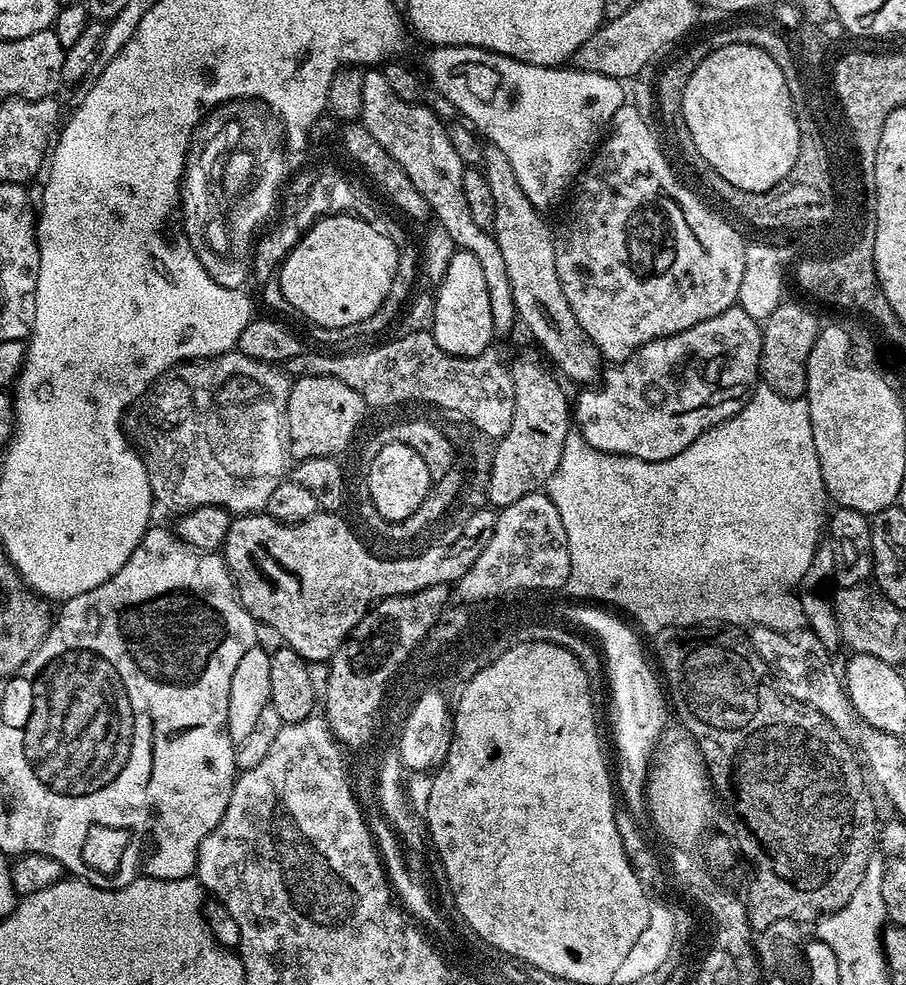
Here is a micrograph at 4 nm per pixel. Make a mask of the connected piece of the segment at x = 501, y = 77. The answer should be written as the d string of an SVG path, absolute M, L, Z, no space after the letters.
M445 44L427 50L428 76L433 86L465 116L461 117L487 143L498 146L498 150L510 158L510 166L514 166L514 174L518 174L518 182L522 182L526 198L530 198L530 202L541 210L547 209L547 204L554 203L563 194L564 187L568 183L571 185L574 178L581 175L606 125L626 103L625 85L621 81L602 74L581 72L572 66L527 64L474 46Z

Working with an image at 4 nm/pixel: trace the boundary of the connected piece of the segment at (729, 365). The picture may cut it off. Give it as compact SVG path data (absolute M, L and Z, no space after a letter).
M733 306L690 330L643 344L630 358L613 363L609 367L612 369L603 373L600 388L585 387L581 391L584 393L574 400L574 420L579 432L592 448L615 456L636 456L640 460L674 458L674 454L686 450L707 428L744 409L758 384L761 335L758 321L739 306Z

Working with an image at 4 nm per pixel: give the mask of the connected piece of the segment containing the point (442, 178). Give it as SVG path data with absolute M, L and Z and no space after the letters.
M368 70L364 72L362 82L362 114L359 123L363 124L366 130L370 130L370 134L374 134L376 141L382 145L382 150L386 150L386 154L390 154L390 158L394 158L394 162L398 162L398 166L406 170L406 178L410 178L418 194L426 198L428 211L434 217L435 223L441 224L446 234L454 238L457 249L474 254L474 258L478 258L478 266L482 266L482 275L486 278L486 290L490 294L493 333L500 337L506 335L512 327L517 327L518 313L514 306L514 294L510 290L510 278L506 278L506 262L502 258L502 250L498 250L495 235L489 229L478 226L478 222L474 222L474 217L470 215L470 205L466 203L466 193L462 190L466 165L462 162L462 158L458 158L454 145L450 143L445 121L440 121L424 102L406 102L404 98L398 98L398 94L394 94L394 86L390 86L383 71Z

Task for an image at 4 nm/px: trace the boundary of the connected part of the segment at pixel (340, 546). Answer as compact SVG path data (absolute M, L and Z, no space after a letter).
M485 506L469 518L460 529L460 536L450 546L435 548L423 560L408 563L377 563L365 555L360 544L350 534L350 526L339 515L323 510L300 524L283 524L267 514L240 514L235 517L226 534L222 549L224 562L232 574L236 595L253 620L274 626L283 643L293 648L303 660L328 662L336 655L344 639L354 626L369 612L373 604L379 604L386 596L408 596L439 584L455 585L466 570L474 566L478 554L490 542L490 534L496 525L496 512Z

